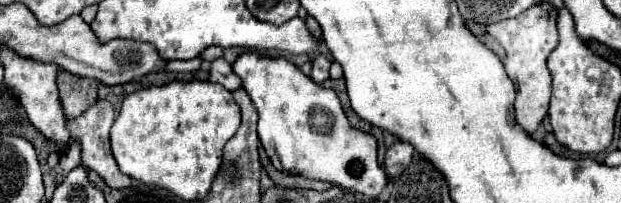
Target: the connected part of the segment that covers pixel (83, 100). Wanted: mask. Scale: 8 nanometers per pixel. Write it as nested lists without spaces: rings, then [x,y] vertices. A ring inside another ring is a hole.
[[[59,70],[57,86],[59,86],[63,114],[67,120],[77,118],[77,114],[83,114],[89,106],[93,106],[97,102],[99,82],[93,82],[89,78],[81,78],[81,76],[73,76],[65,70]]]

